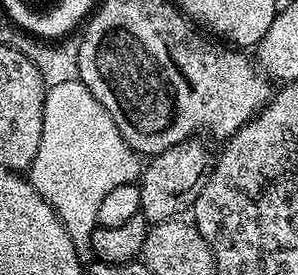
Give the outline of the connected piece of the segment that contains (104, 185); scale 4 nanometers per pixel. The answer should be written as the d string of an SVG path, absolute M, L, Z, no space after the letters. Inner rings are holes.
M76 78L47 87L41 145L37 145L37 157L33 157L31 162L29 181L57 213L80 253L91 246L101 200L112 189L117 189L117 185L134 183L140 175L140 156L125 141L125 137L121 137L105 105L89 93L85 84Z

